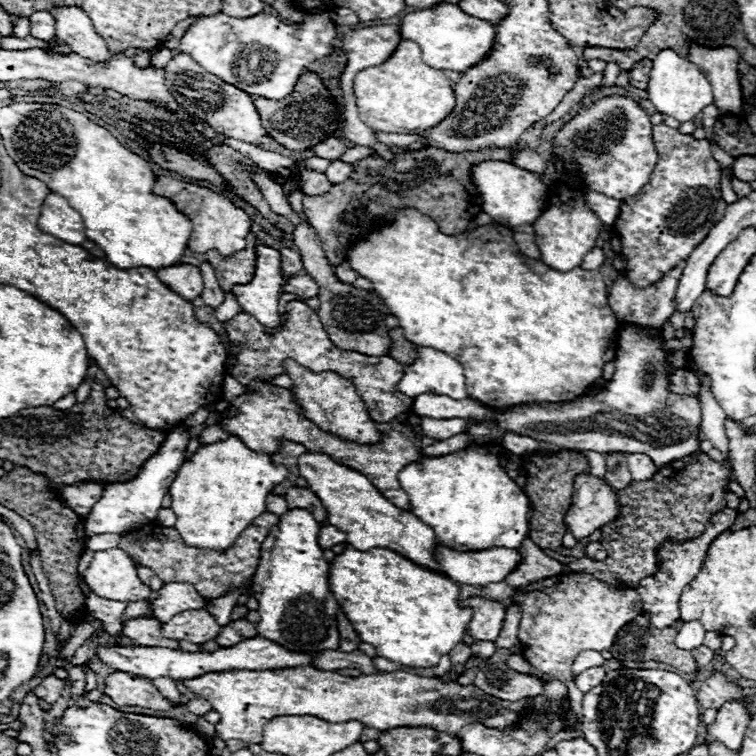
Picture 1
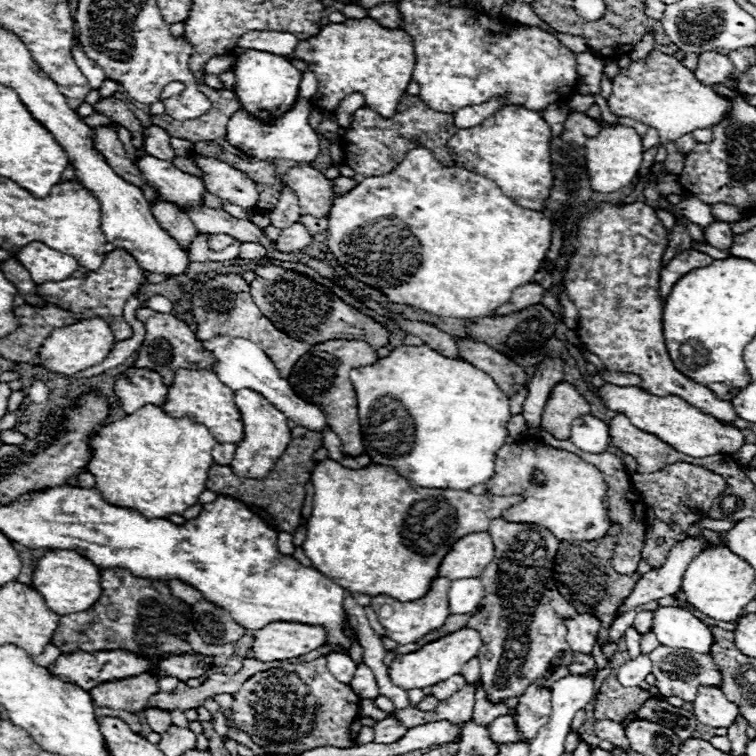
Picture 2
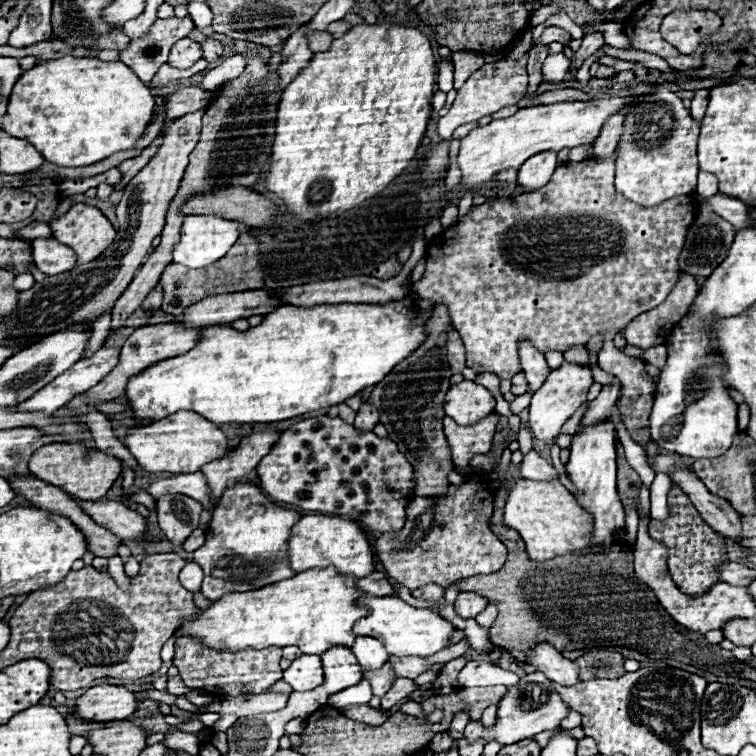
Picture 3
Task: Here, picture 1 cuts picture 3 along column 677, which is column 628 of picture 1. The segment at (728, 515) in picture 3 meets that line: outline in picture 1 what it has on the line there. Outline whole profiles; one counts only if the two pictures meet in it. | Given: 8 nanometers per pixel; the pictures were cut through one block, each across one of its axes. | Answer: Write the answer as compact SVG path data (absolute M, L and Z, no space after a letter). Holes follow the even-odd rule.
M608 454L606 456L606 482L610 482L610 486L614 490L622 490L632 482L630 470L626 466L626 454Z

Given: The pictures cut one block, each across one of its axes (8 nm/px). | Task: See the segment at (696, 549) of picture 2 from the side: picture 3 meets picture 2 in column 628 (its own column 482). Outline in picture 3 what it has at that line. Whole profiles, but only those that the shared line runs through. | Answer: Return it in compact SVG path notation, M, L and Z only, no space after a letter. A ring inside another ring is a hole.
M460 592L454 602L458 616L462 616L464 620L476 618L476 614L480 614L486 606L488 606L488 598L480 596L480 594L472 594L472 592Z

